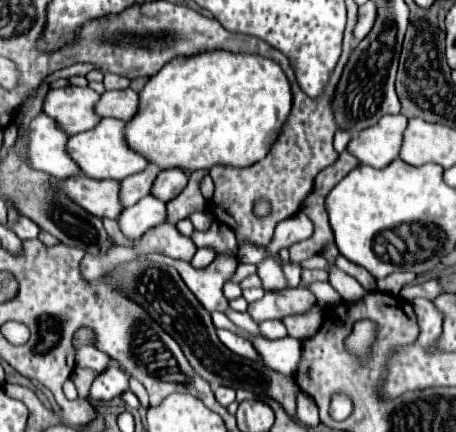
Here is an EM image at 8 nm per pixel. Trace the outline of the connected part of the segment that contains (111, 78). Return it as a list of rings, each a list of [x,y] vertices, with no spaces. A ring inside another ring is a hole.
[[[106,73],[106,75],[104,75],[104,85],[106,85],[108,91],[112,91],[112,89],[126,89],[126,87],[130,87],[130,79],[126,79],[126,77],[122,77],[122,75]]]

